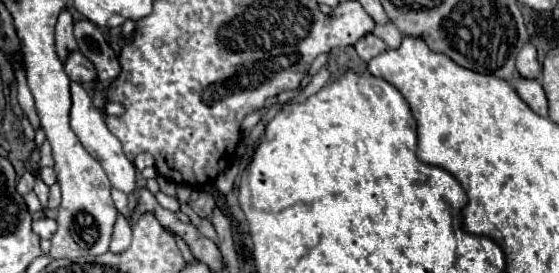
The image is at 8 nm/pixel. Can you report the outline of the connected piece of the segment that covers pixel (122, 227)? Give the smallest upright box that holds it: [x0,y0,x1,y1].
[111,213,131,253]

